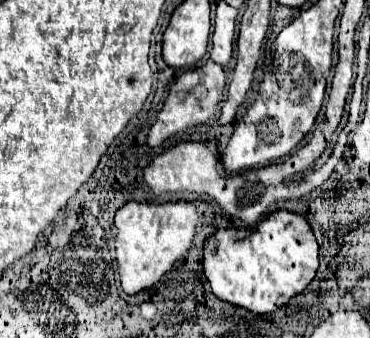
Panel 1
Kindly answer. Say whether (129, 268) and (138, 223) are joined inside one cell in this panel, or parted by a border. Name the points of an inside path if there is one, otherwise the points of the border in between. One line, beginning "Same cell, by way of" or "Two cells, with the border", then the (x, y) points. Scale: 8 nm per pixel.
Same cell, by way of (130, 246)

